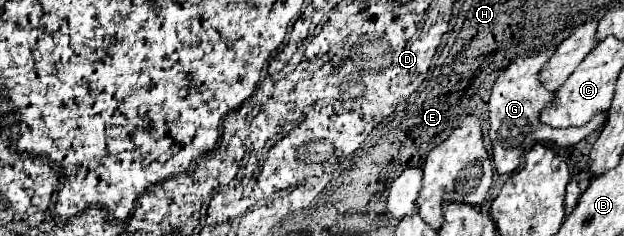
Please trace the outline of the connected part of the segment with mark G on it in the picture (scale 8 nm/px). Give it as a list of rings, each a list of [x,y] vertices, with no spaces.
[[[553,48],[545,50],[545,52],[537,52],[531,54],[527,58],[515,58],[511,60],[511,64],[507,66],[507,70],[503,70],[493,86],[491,92],[491,100],[489,100],[489,140],[491,140],[491,152],[493,152],[493,162],[499,174],[511,174],[519,168],[521,158],[525,156],[527,148],[531,148],[533,144],[553,144],[553,146],[573,146],[577,142],[581,142],[583,138],[587,138],[589,134],[593,134],[595,130],[599,130],[599,126],[605,122],[605,112],[597,114],[589,124],[581,126],[581,128],[569,128],[569,130],[555,130],[551,126],[541,124],[539,120],[539,112],[541,108],[553,98],[553,92],[545,90],[537,76],[539,70],[543,66],[545,60],[549,60],[549,56],[553,56]]]

